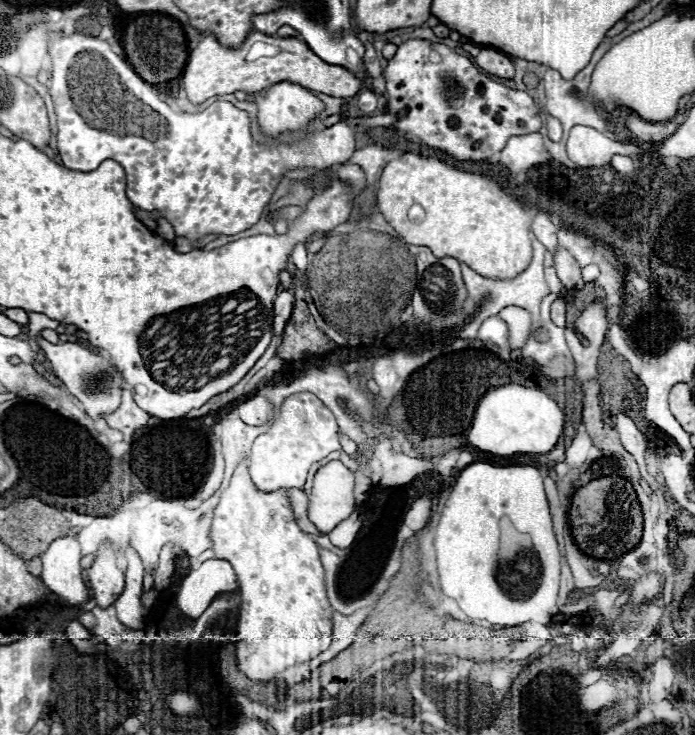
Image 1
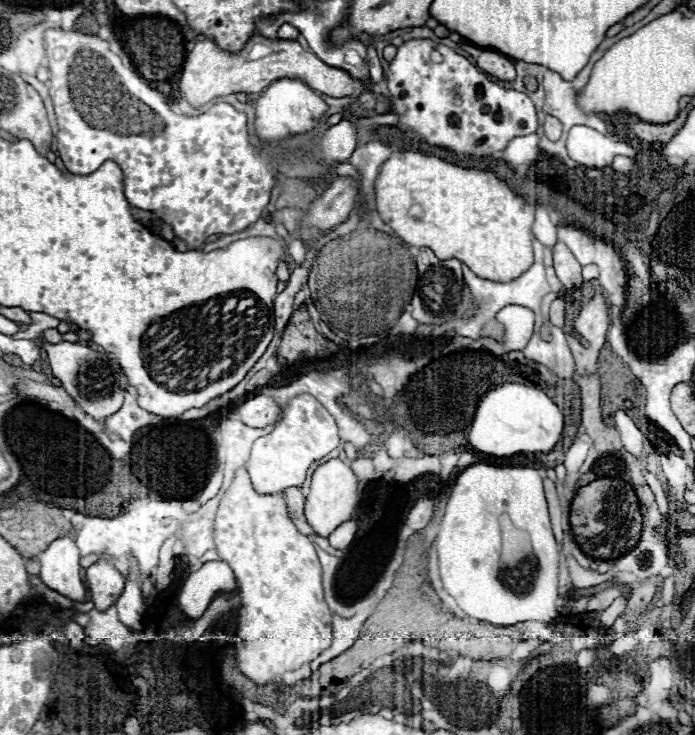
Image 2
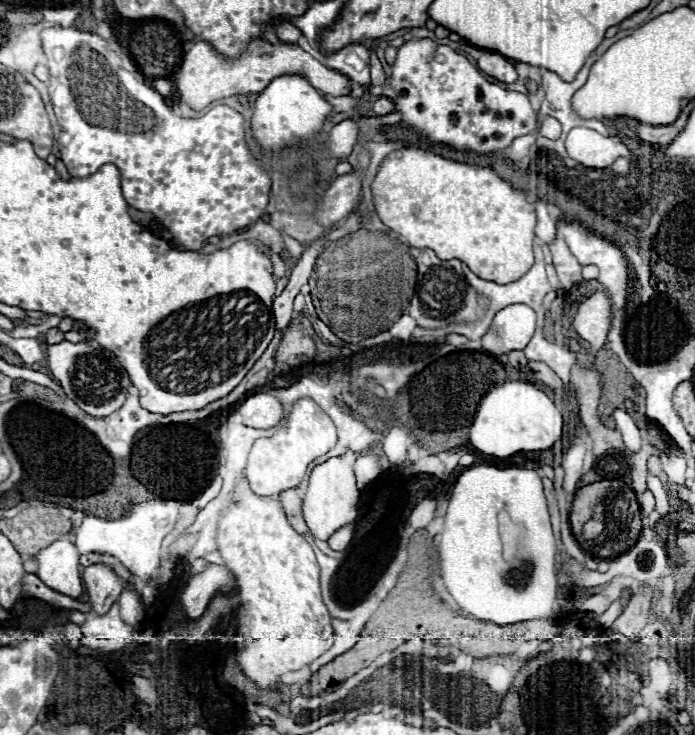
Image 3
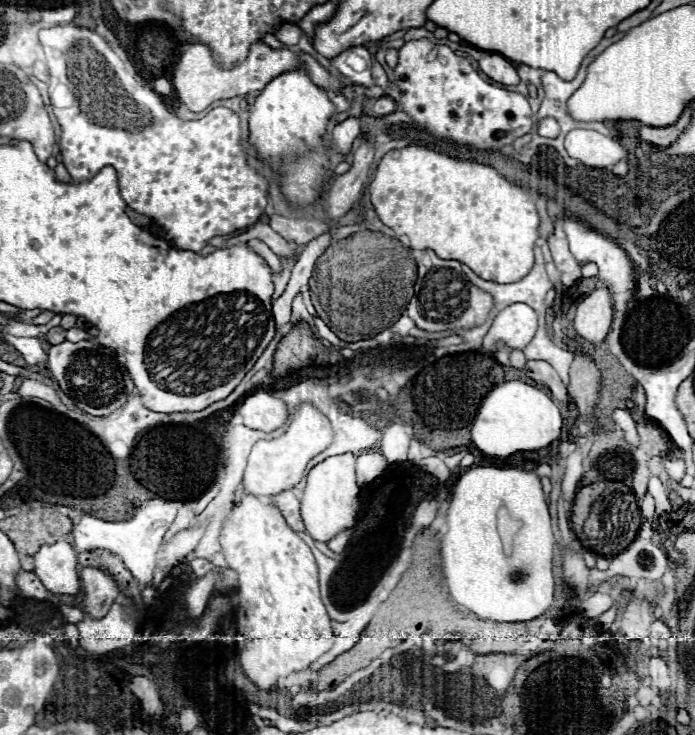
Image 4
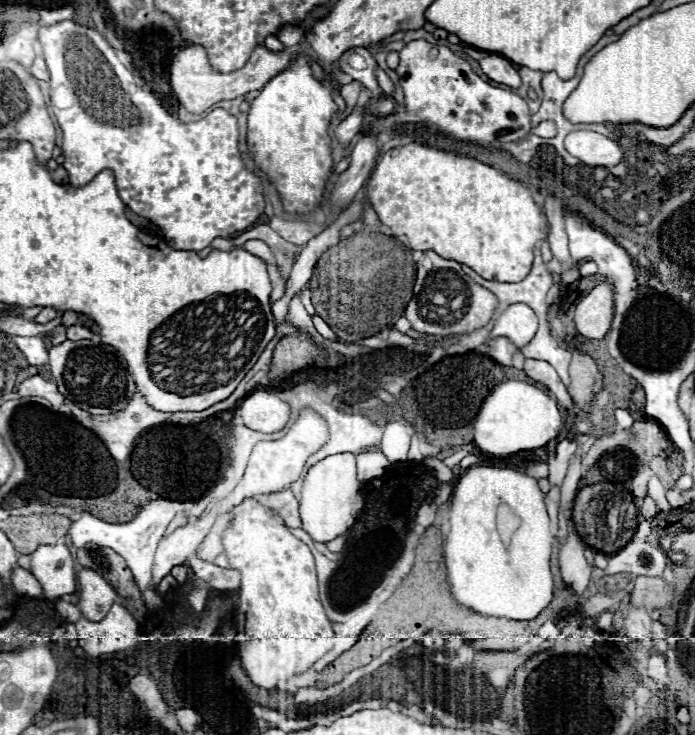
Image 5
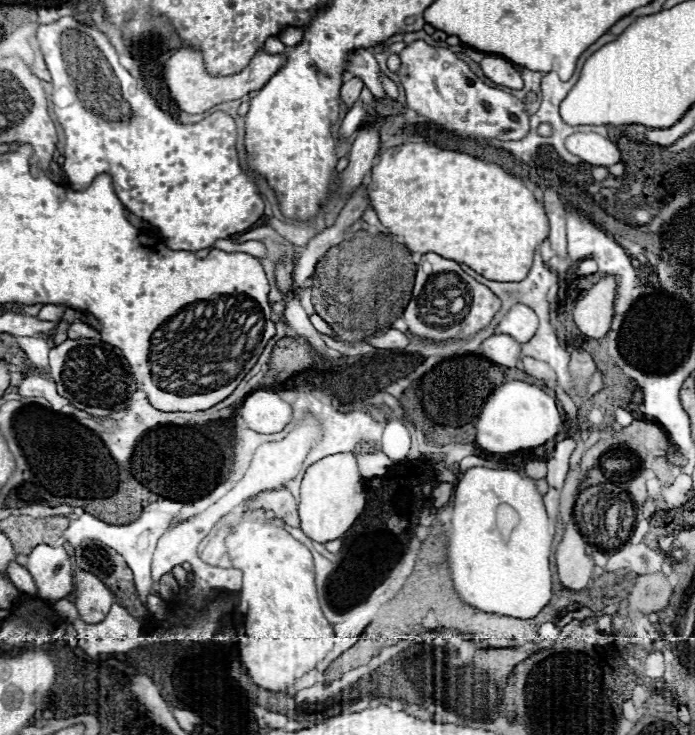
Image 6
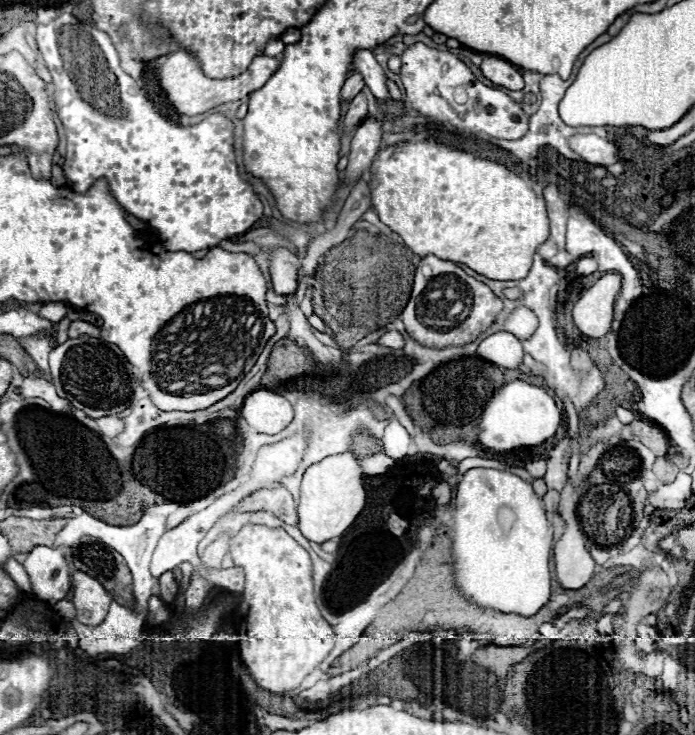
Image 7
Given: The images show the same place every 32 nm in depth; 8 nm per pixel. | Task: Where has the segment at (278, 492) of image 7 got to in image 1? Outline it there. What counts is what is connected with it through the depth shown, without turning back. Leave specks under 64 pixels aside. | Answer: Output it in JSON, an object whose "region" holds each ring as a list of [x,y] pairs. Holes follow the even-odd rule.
{"region":[[[290,488],[290,502],[292,502],[292,510],[294,510],[298,526],[304,532],[308,532],[308,534],[320,536],[318,528],[314,528],[314,524],[308,518],[308,494],[302,492],[302,490],[298,490],[298,488]]]}

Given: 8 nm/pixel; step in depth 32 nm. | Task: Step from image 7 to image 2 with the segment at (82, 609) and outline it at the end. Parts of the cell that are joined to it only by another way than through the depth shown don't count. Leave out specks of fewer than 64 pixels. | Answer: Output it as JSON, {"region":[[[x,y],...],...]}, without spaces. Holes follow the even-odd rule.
{"region":[[[108,552],[98,554],[98,560],[86,568],[86,584],[90,598],[98,610],[110,608],[124,590],[124,576],[114,564],[114,556]]]}

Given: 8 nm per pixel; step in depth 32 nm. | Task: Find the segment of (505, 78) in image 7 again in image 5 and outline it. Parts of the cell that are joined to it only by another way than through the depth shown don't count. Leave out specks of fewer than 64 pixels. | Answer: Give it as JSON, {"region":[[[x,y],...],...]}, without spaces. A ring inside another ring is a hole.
{"region":[[[492,54],[492,56],[482,58],[480,68],[490,80],[494,80],[498,84],[506,84],[506,86],[512,86],[512,88],[518,88],[522,84],[514,64],[510,60],[506,60],[506,58],[502,58],[502,56]]]}

